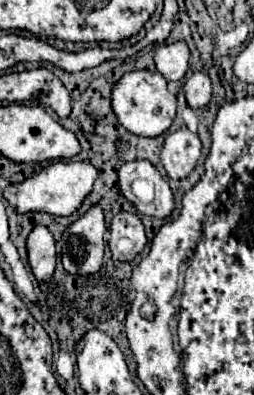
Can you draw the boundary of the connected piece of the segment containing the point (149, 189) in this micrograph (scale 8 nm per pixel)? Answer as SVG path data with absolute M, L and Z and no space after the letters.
M132 160L118 170L120 190L140 214L166 218L174 210L174 194L150 160Z

